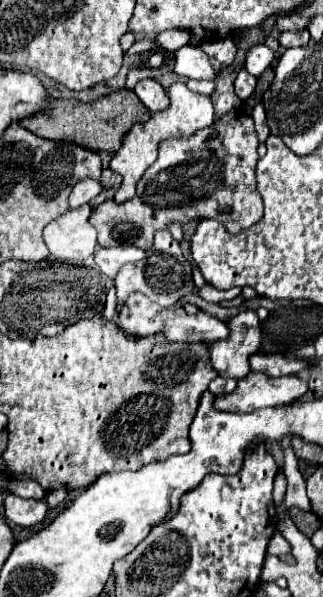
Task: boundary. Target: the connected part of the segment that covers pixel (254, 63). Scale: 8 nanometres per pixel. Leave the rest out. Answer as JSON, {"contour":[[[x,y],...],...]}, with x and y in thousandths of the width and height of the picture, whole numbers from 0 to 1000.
{"contour":[[[789,75],[789,79],[777,79],[771,89],[765,89],[759,116],[765,116],[777,126],[802,129],[802,126],[839,109],[845,95],[851,95],[851,89],[845,89],[827,75]]]}

